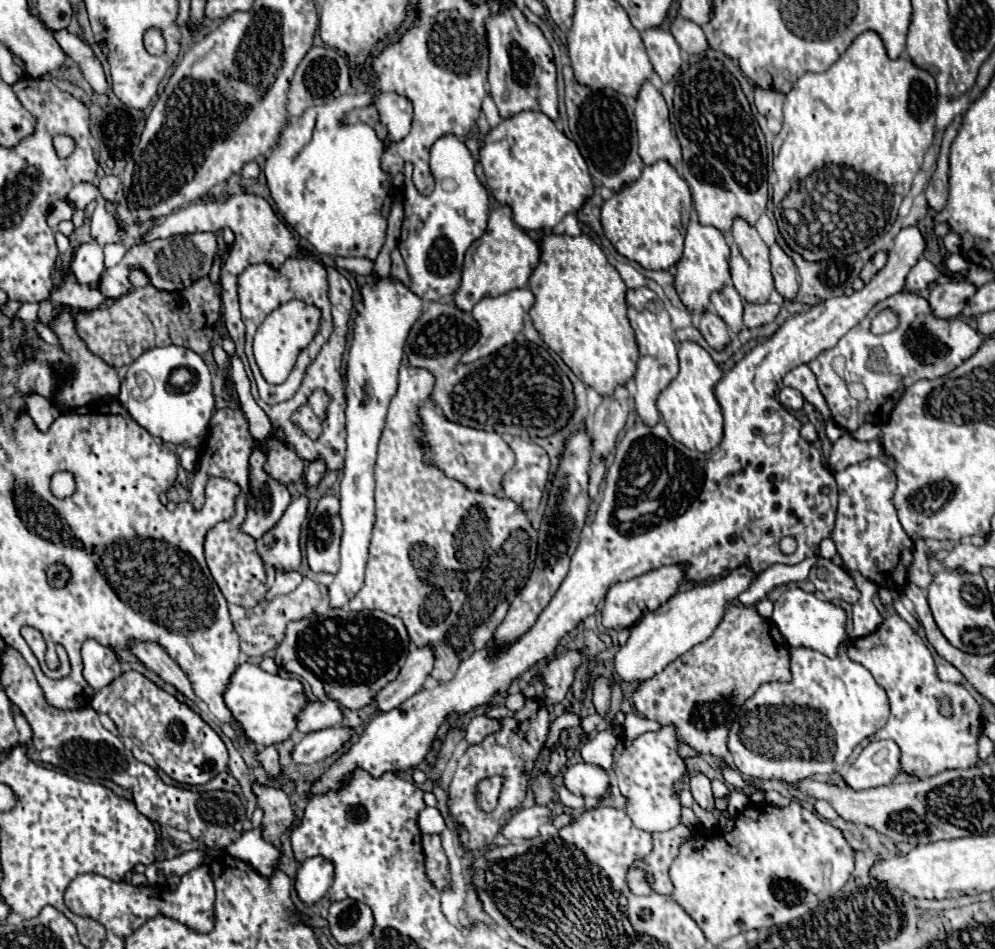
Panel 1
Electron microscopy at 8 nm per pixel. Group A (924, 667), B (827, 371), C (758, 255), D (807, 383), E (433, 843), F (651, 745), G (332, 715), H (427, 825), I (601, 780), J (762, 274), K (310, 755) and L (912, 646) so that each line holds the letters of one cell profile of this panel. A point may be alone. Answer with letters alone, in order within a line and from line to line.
A L
B
C J
D
E
F
G
H
I
K

